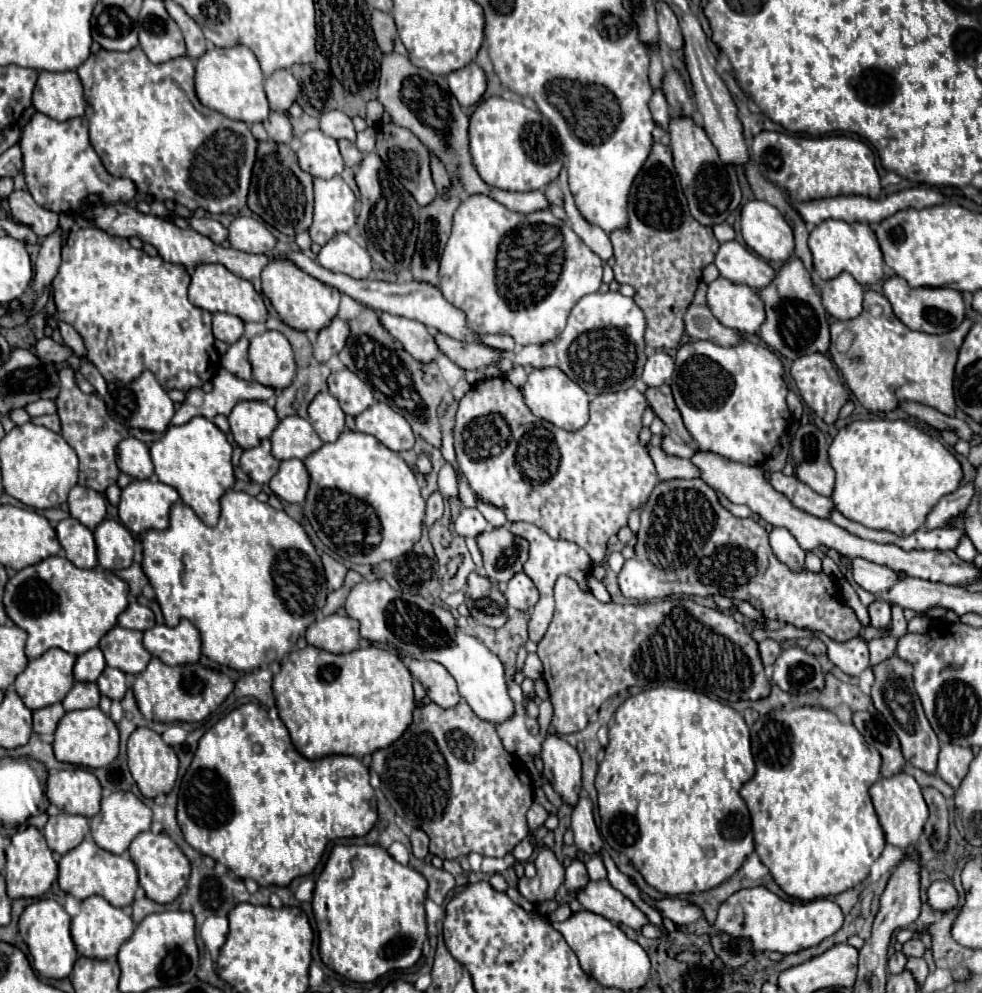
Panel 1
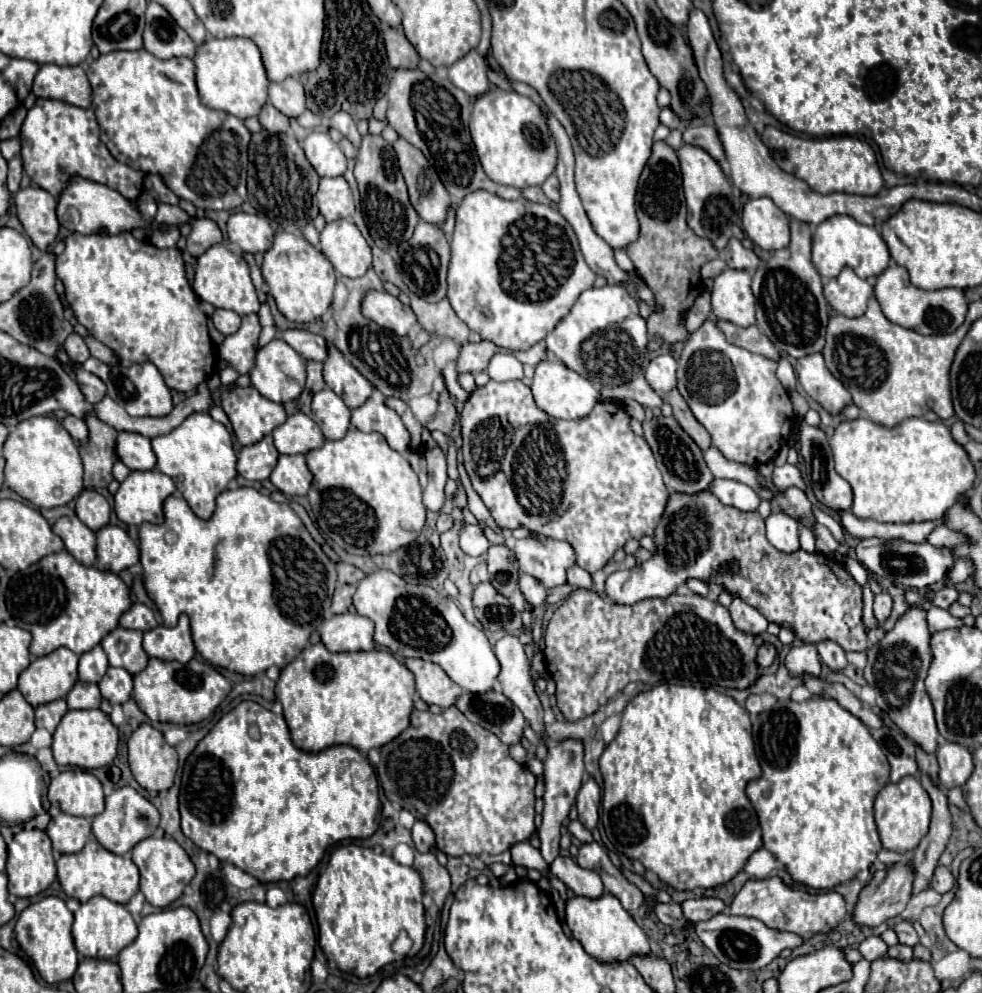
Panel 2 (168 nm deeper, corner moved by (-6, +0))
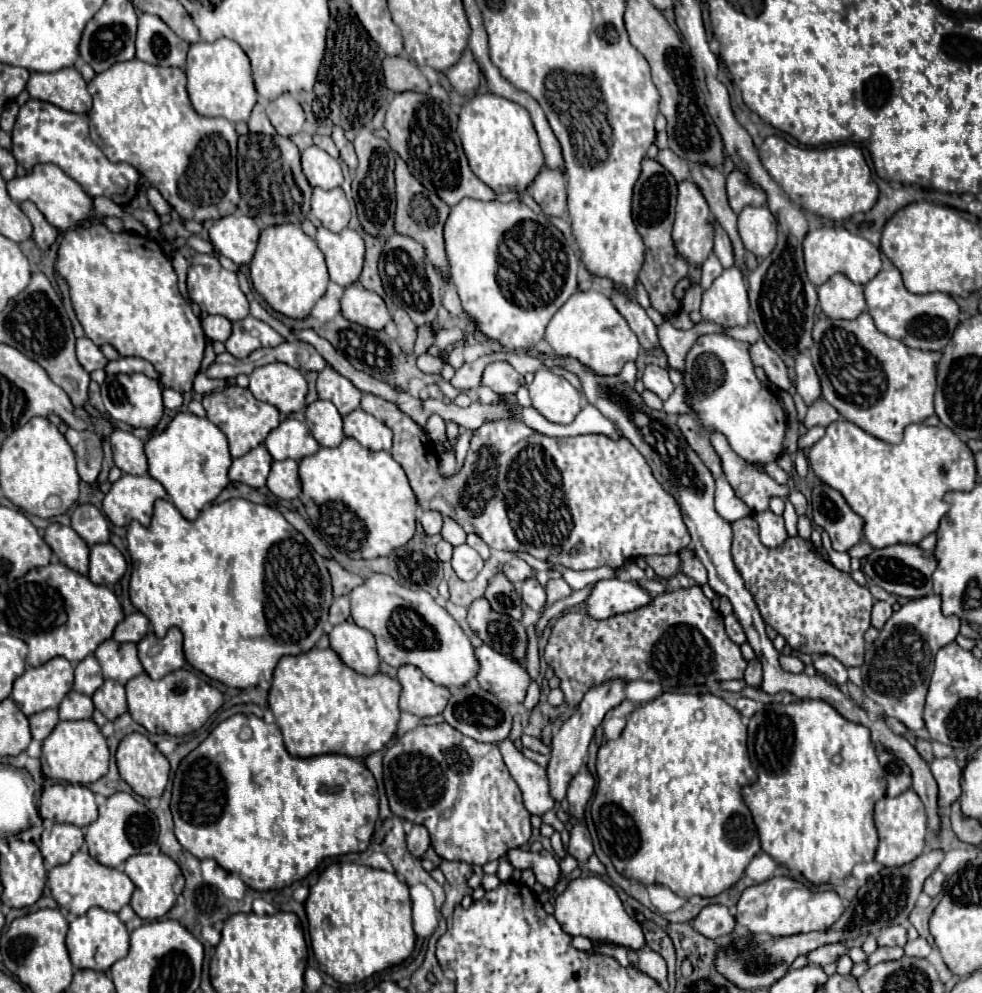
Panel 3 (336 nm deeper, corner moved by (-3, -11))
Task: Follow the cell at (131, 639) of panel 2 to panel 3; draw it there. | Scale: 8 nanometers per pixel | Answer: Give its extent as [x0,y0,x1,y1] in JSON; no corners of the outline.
[95,638,143,684]

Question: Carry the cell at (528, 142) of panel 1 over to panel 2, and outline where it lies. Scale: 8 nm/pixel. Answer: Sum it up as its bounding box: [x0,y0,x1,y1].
[470,89,556,189]

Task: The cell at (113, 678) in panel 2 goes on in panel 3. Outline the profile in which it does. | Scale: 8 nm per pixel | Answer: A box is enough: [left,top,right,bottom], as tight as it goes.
[93,680,127,720]

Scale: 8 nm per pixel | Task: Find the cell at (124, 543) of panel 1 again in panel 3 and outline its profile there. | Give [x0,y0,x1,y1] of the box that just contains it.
[89,544,127,584]

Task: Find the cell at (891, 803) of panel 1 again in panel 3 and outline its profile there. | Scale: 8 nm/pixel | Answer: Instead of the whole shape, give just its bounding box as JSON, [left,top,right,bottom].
[875,790,927,866]

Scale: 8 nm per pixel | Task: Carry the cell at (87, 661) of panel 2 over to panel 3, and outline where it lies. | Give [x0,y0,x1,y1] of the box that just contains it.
[73,656,103,696]

